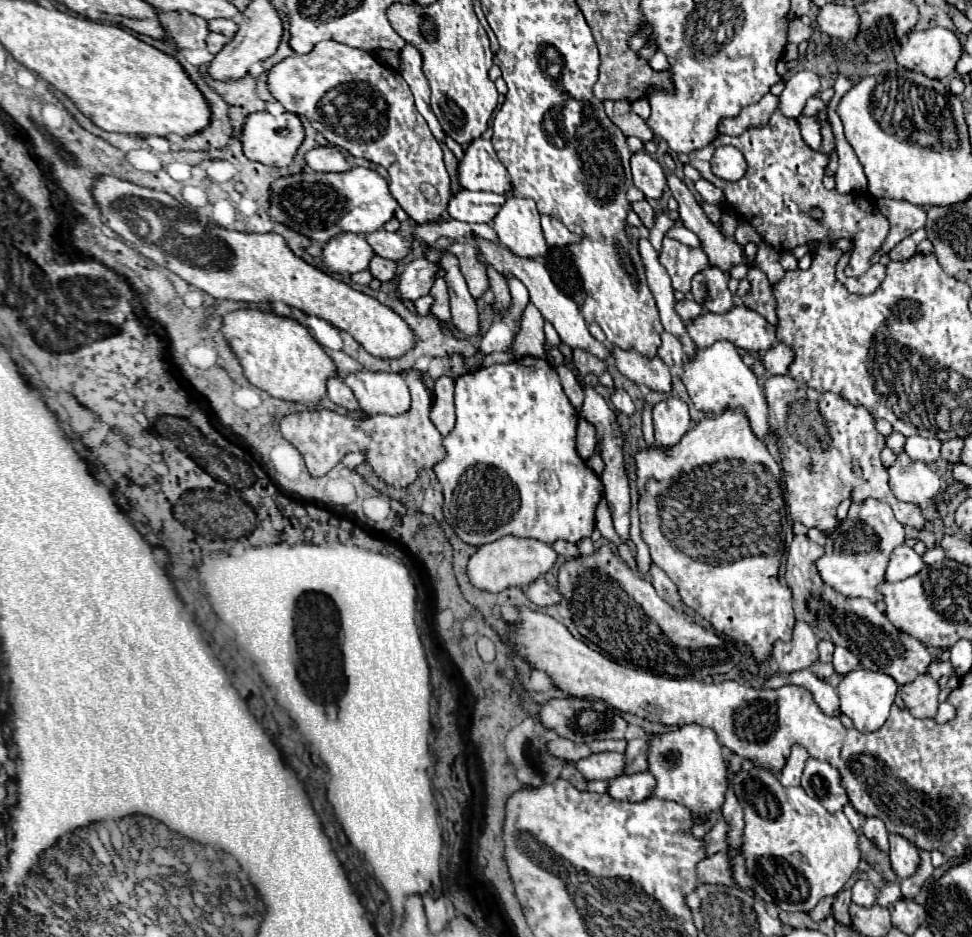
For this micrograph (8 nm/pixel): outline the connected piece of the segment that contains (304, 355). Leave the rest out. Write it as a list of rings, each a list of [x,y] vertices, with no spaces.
[[[240,308],[224,314],[222,334],[234,356],[240,360],[244,376],[256,388],[272,394],[274,398],[308,406],[320,402],[326,396],[326,378],[336,374],[336,366],[314,340],[310,330],[298,324],[294,318],[264,310]]]

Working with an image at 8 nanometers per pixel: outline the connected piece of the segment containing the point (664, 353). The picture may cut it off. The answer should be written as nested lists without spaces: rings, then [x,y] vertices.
[[[662,332],[662,346],[658,348],[658,356],[668,364],[668,366],[674,366],[674,364],[680,364],[684,360],[684,352],[682,352],[682,344],[676,336],[668,334],[668,332]]]

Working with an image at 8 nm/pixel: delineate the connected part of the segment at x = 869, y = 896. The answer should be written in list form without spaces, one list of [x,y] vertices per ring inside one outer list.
[[[858,880],[852,886],[852,900],[860,906],[872,906],[876,902],[876,888],[870,880]]]

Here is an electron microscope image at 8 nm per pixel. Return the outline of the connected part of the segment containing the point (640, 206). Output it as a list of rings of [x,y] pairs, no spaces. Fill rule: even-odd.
[[[640,200],[640,202],[634,202],[632,208],[642,218],[644,226],[646,228],[652,228],[652,224],[654,224],[654,208],[650,206],[650,202],[648,200]]]

